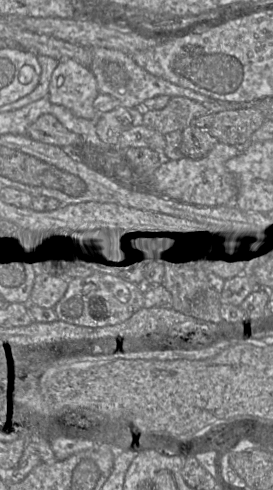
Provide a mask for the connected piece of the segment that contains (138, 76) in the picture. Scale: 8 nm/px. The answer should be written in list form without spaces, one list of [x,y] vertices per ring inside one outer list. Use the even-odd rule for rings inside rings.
[[[93,47],[93,60],[90,66],[90,70],[94,74],[99,93],[108,94],[121,103],[121,106],[126,108],[132,108],[138,104],[142,104],[145,100],[153,98],[159,95],[168,95],[170,97],[183,96],[194,100],[199,103],[206,103],[213,101],[212,98],[172,82],[163,78],[154,76],[153,74],[146,71],[144,68],[139,66],[131,57],[122,51]]]

